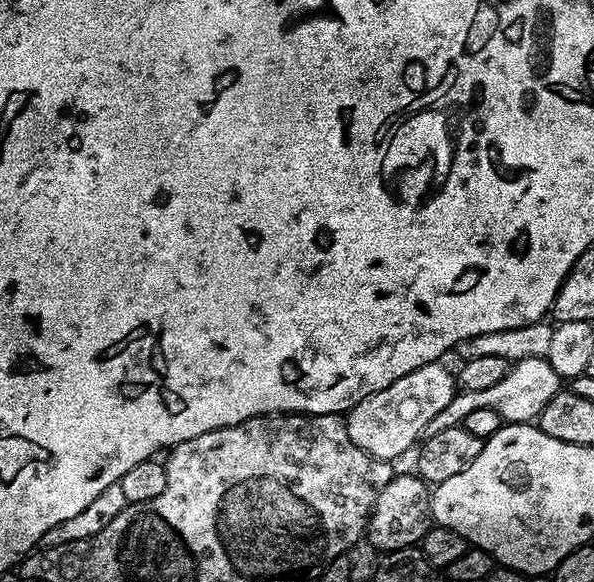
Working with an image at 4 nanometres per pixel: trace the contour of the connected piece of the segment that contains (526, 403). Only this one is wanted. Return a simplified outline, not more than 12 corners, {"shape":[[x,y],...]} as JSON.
{"shape":[[545,357],[520,359],[485,391],[455,392],[424,427],[431,437],[480,407],[537,422],[563,378]]}

